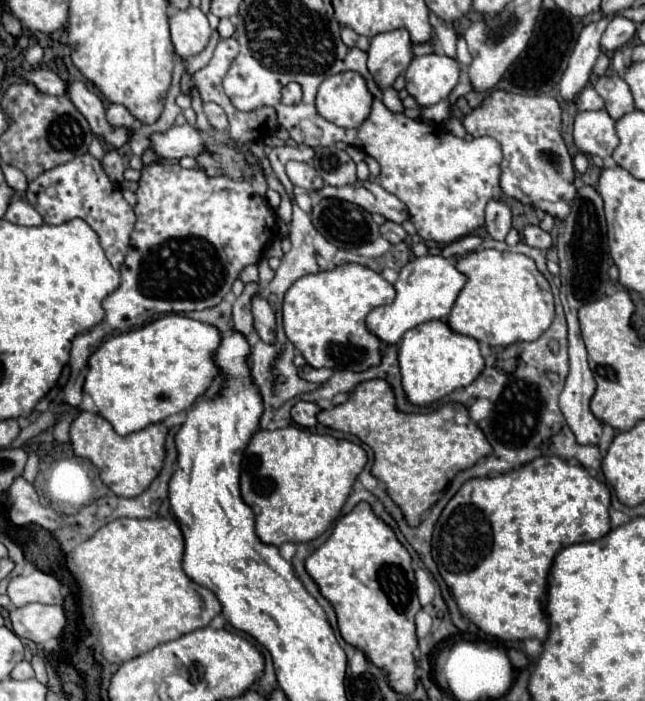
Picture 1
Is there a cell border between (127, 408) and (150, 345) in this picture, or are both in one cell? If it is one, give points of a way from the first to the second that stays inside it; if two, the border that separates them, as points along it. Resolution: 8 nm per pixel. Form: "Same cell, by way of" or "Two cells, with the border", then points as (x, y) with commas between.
Same cell, by way of (136, 376)

